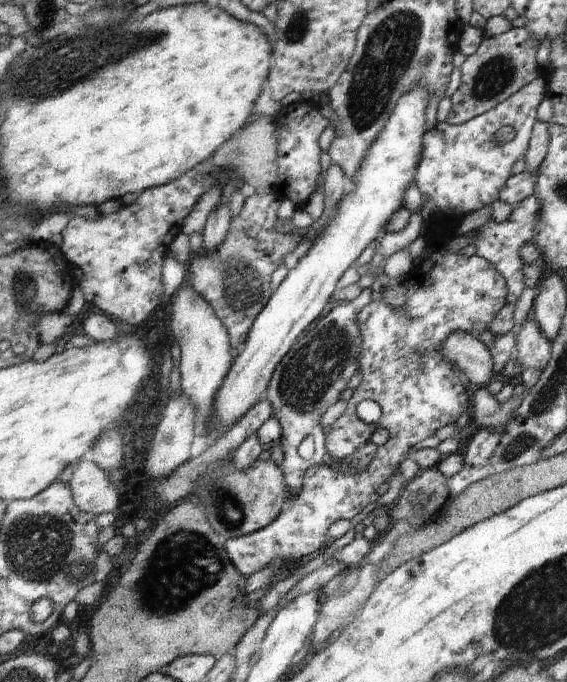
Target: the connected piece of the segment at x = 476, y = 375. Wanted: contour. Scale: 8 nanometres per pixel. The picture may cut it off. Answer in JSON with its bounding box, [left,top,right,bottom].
[441,332,494,387]

